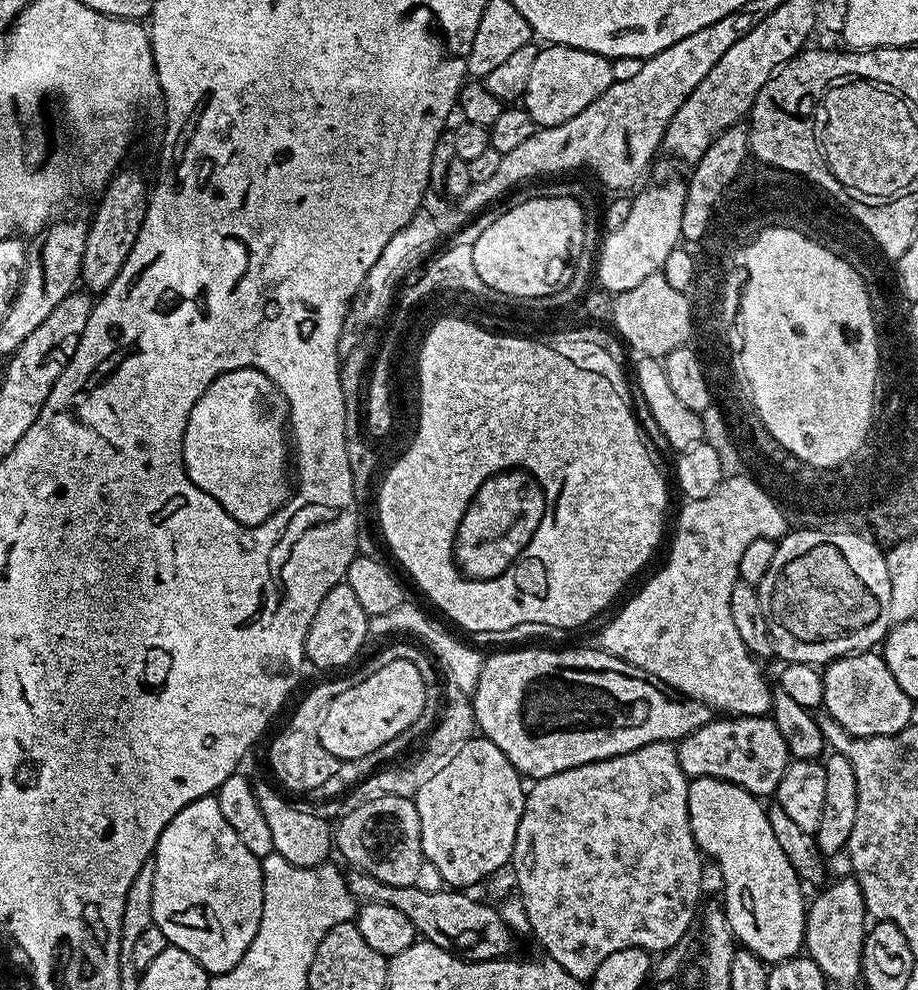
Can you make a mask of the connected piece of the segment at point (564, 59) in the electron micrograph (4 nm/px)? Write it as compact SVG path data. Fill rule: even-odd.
M561 44L544 46L534 58L534 70L530 70L530 82L524 91L522 104L540 128L559 126L574 118L574 114L582 114L582 110L586 110L586 106L597 100L613 82L609 57Z

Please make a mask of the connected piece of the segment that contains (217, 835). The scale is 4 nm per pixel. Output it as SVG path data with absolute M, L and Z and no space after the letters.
M210 795L190 802L190 806L174 814L158 838L154 859L152 923L162 930L162 934L166 934L171 947L186 950L186 954L202 965L205 972L229 972L238 958L246 954L250 942L254 942L254 934L258 934L258 922L262 922L264 875L260 869L261 857L246 850L242 838L238 838L230 822L226 822L222 806L218 806L215 795Z

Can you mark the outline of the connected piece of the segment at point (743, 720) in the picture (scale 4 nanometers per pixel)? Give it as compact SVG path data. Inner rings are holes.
M733 715L731 718L724 719L728 720L713 718L706 726L694 730L679 741L676 753L684 775L692 780L698 778L725 780L731 784L737 784L740 788L745 788L748 793L757 798L771 797L775 793L776 787L782 782L782 774L786 774L790 763L786 738L782 738L778 726L768 716Z

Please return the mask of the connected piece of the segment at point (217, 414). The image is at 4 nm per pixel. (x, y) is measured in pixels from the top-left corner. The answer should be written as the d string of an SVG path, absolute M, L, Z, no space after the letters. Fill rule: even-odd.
M255 370L222 373L205 390L202 398L198 398L194 410L190 410L188 435L184 438L184 462L188 466L188 477L195 480L197 486L206 494L210 494L210 498L217 500L222 506L222 510L226 510L226 514L230 514L230 518L234 518L239 524L247 524L249 528L257 528L262 520L269 520L271 516L278 514L278 510L282 510L282 506L288 501L290 495L290 448L286 443L287 415L288 404L281 397L280 389L272 383L270 377Z

